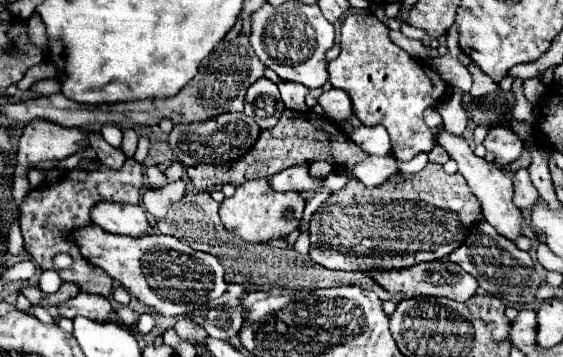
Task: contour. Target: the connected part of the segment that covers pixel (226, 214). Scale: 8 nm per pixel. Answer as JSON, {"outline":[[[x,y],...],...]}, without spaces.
{"outline":[[[255,179],[251,183],[239,185],[233,197],[223,199],[219,215],[223,225],[231,233],[239,235],[243,241],[265,243],[269,239],[287,237],[293,229],[297,229],[303,217],[303,209],[305,209],[305,199],[301,197],[301,193],[295,193],[295,191],[277,193],[271,189],[267,179]]]}

